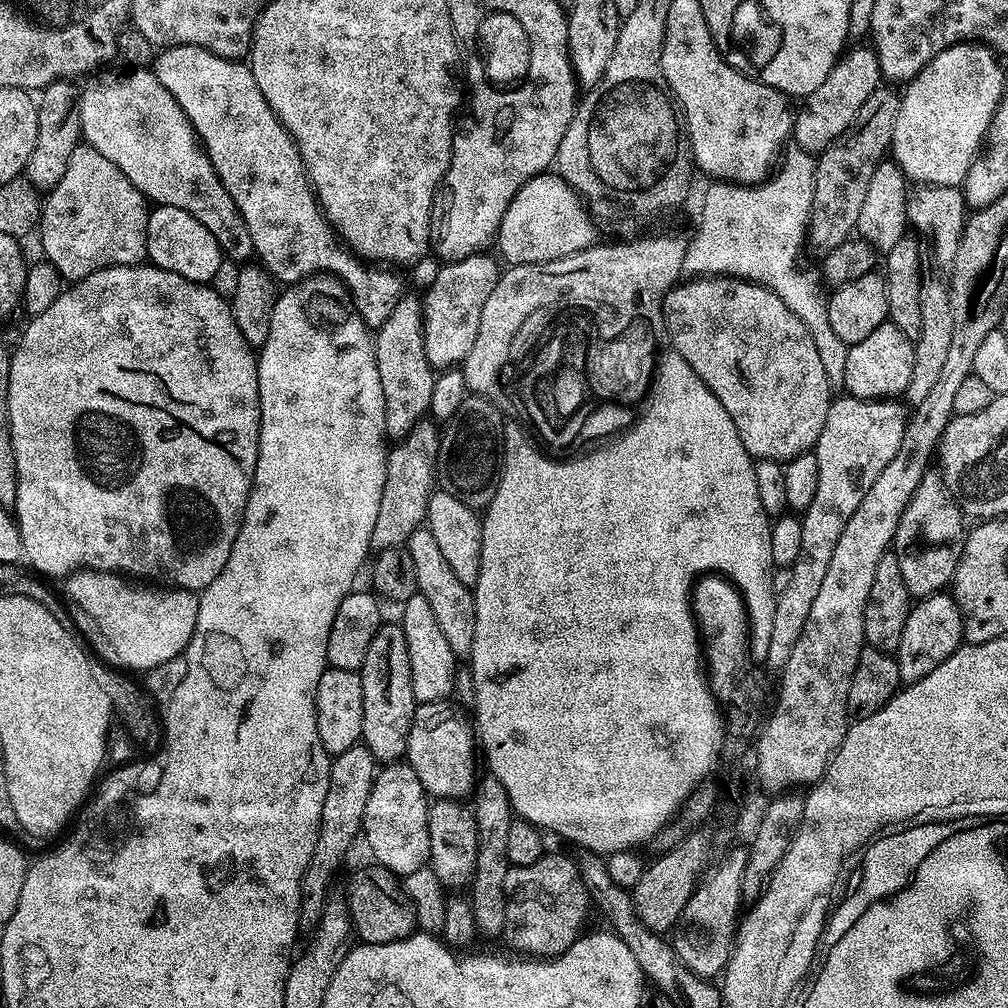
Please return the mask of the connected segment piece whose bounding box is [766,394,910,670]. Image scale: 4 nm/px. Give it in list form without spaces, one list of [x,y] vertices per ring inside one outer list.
[[[847,394],[833,399],[830,410],[826,414],[826,426],[822,426],[822,434],[815,446],[818,458],[818,491],[814,493],[814,502],[802,513],[802,542],[800,553],[787,573],[788,581],[784,589],[776,592],[776,605],[774,606],[774,622],[770,633],[770,650],[766,664],[775,670],[783,670],[786,662],[790,662],[790,653],[798,638],[802,638],[802,626],[806,626],[806,618],[810,618],[810,609],[814,607],[814,598],[826,578],[826,570],[830,567],[830,557],[834,555],[834,546],[838,546],[838,538],[842,538],[842,530],[846,522],[850,522],[850,514],[858,510],[858,502],[866,498],[866,490],[874,486],[874,478],[890,466],[890,458],[898,454],[898,446],[902,446],[904,431],[910,419],[905,405],[895,399],[887,400],[860,400],[857,396]]]

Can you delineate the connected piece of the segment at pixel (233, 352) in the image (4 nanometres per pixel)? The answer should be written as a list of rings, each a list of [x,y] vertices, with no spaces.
[[[151,262],[123,264],[122,266],[110,266],[102,270],[94,270],[94,274],[69,283],[61,291],[59,298],[45,312],[31,317],[27,322],[29,324],[25,326],[24,333],[20,336],[20,345],[15,345],[12,348],[10,390],[8,391],[8,417],[10,418],[10,434],[14,446],[16,481],[18,482],[14,515],[22,534],[23,559],[29,560],[33,564],[31,567],[44,578],[49,578],[48,576],[67,578],[77,570],[91,570],[94,573],[127,574],[129,577],[145,576],[148,579],[145,581],[148,582],[161,580],[161,585],[164,586],[185,588],[186,591],[197,594],[203,592],[206,586],[210,586],[210,582],[214,582],[214,578],[218,578],[218,574],[222,574],[222,570],[226,566],[226,558],[230,558],[234,538],[238,538],[240,523],[244,521],[244,507],[256,478],[256,463],[260,449],[260,399],[258,398],[258,370],[256,369],[258,358],[254,350],[242,338],[242,330],[238,330],[238,322],[234,322],[231,303],[225,297],[218,295],[208,284],[195,284],[186,278],[182,278],[180,274],[174,274],[170,270],[162,270]]]

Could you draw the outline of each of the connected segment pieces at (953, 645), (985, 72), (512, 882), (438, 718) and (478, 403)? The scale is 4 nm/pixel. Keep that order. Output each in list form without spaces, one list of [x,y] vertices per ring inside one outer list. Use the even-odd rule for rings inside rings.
[[[943,591],[919,597],[908,611],[906,626],[902,629],[902,642],[898,642],[894,653],[901,681],[909,685],[926,678],[930,670],[938,670],[938,666],[956,652],[963,640],[964,619],[955,596]]]
[[[979,42],[955,44],[938,54],[913,80],[907,81],[900,97],[898,122],[890,149],[891,159],[904,171],[909,181],[917,185],[937,184],[951,188],[963,185],[970,166],[982,151],[994,114],[1006,90],[1004,72],[1000,69],[997,53]]]
[[[552,852],[549,854],[542,854],[538,858],[538,862],[534,862],[530,866],[512,866],[509,867],[508,873],[506,874],[506,882],[504,883],[504,893],[508,901],[506,902],[506,926],[502,933],[503,939],[508,939],[514,947],[517,948],[517,953],[520,954],[531,954],[536,958],[555,958],[563,954],[564,951],[570,947],[576,939],[582,934],[580,928],[584,924],[584,919],[588,916],[588,908],[590,912],[590,897],[588,895],[587,886],[583,884],[583,879],[580,877],[580,865],[575,859],[573,861],[568,856],[563,856],[560,852]]]
[[[439,700],[429,704],[417,703],[412,715],[406,762],[414,774],[418,774],[418,782],[422,782],[425,793],[432,798],[464,798],[478,783],[478,744],[474,739],[474,728],[469,717],[467,720],[459,710],[455,703]]]
[[[469,394],[443,425],[436,455],[435,483],[439,491],[454,494],[458,502],[477,510],[487,509],[504,472],[506,417],[485,396]]]

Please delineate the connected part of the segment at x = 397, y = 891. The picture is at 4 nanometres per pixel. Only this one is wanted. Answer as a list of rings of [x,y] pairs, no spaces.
[[[371,866],[360,868],[352,876],[348,884],[348,905],[346,911],[352,930],[363,943],[385,944],[411,936],[417,931],[416,911],[404,895],[404,889],[393,876],[384,868]]]

